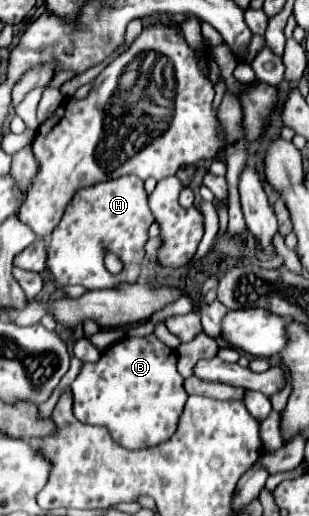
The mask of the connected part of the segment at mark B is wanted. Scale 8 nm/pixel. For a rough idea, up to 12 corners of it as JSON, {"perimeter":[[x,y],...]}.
{"perimeter":[[124,338],[72,382],[74,416],[124,448],[172,436],[174,352]]}

